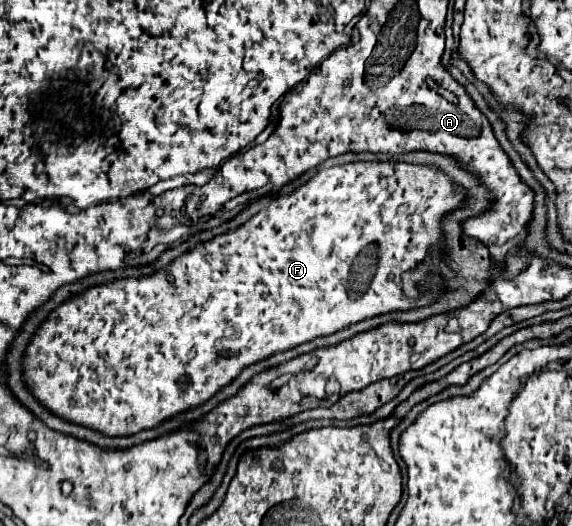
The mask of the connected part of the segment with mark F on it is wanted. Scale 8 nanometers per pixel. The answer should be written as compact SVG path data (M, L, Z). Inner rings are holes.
M350 163L344 167L332 167L319 170L316 177L312 177L304 187L293 191L273 192L256 201L266 201L254 217L238 227L236 231L228 231L212 241L206 241L198 247L194 247L190 253L178 257L172 265L160 269L152 277L142 279L122 279L116 283L106 283L94 289L88 289L80 293L78 297L66 301L60 305L46 323L38 329L34 339L28 345L26 361L24 361L24 379L34 393L34 397L54 411L56 415L76 421L80 425L98 429L106 435L132 435L142 429L156 427L158 423L170 419L172 415L202 405L208 401L220 387L228 385L246 365L256 363L260 359L266 359L278 351L296 347L300 343L312 341L320 335L330 335L338 329L348 327L350 323L388 313L398 309L412 309L420 305L412 305L412 301L404 295L402 289L402 273L408 269L414 269L418 263L424 261L428 247L436 243L440 235L440 219L456 209L462 203L462 195L454 193L452 181L432 169L432 167L420 167L411 163Z

